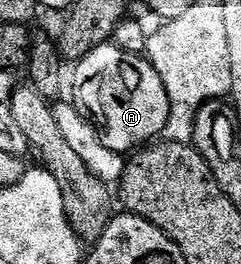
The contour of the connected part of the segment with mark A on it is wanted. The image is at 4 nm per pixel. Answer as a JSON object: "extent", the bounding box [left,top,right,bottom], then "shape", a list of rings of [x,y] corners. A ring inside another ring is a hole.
{"extent":[68,42,168,154],"shape":[[[107,42],[92,49],[86,57],[80,59],[73,70],[74,74],[68,80],[68,100],[83,118],[91,121],[97,128],[102,144],[110,151],[128,154],[161,135],[168,112],[167,94],[154,67],[145,57],[127,53],[118,49],[115,43]]]}

